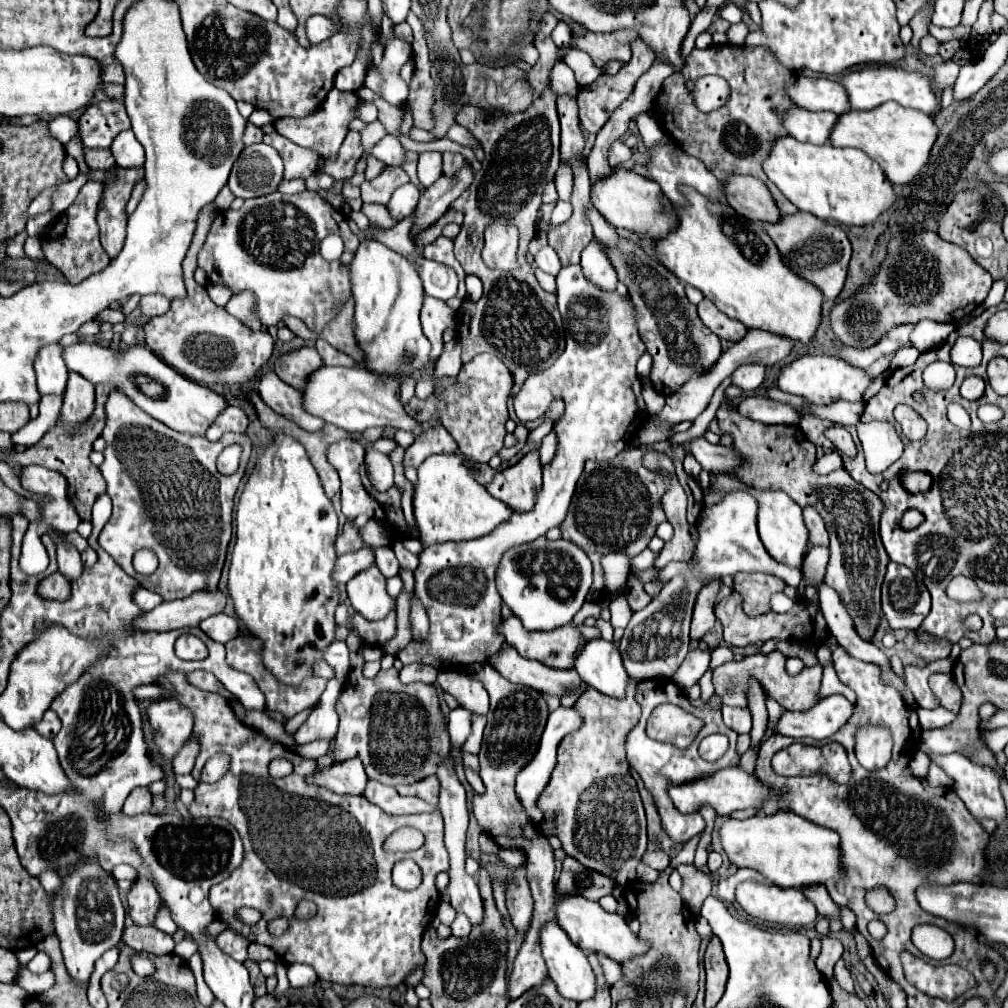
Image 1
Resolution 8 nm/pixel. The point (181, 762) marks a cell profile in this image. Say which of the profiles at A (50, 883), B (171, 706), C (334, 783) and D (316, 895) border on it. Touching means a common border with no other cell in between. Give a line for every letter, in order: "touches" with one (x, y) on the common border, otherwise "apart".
A: apart
B: touches (181, 747)
C: apart
D: touches (197, 753)

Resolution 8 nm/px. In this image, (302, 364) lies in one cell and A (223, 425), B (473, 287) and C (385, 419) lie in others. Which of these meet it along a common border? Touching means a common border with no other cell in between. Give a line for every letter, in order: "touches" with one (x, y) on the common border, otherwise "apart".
A: apart
B: apart
C: touches (309, 375)

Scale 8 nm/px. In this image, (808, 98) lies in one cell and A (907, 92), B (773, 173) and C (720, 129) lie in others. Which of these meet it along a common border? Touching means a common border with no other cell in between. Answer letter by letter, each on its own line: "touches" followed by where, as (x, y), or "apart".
A: touches (845, 93)
B: apart
C: touches (785, 91)

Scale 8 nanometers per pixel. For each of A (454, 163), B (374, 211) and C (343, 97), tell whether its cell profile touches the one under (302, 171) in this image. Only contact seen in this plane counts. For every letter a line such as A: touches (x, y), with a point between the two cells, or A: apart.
A: apart
B: apart
C: touches (298, 144)

